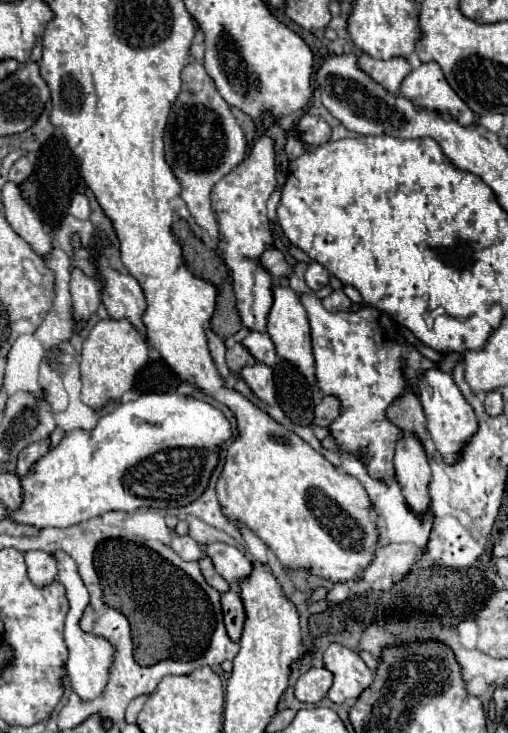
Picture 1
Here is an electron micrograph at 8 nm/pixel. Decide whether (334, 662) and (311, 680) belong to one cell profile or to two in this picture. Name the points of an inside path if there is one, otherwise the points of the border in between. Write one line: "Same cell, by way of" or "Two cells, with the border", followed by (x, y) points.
Two cells, with the border (324, 666), (333, 675), (333, 683), (326, 697)

